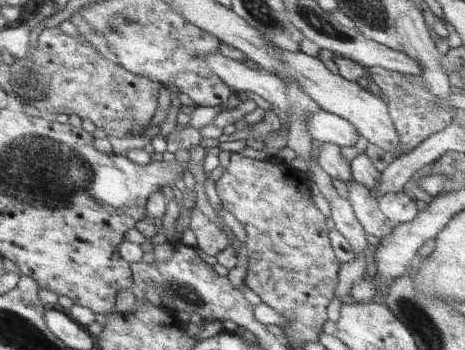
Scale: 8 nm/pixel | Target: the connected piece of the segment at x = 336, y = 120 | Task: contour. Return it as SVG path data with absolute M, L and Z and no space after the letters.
M318 110L316 114L308 116L306 122L308 122L308 134L312 140L324 142L324 144L336 144L340 148L342 146L352 148L358 142L356 128L348 120L334 116L330 112Z

